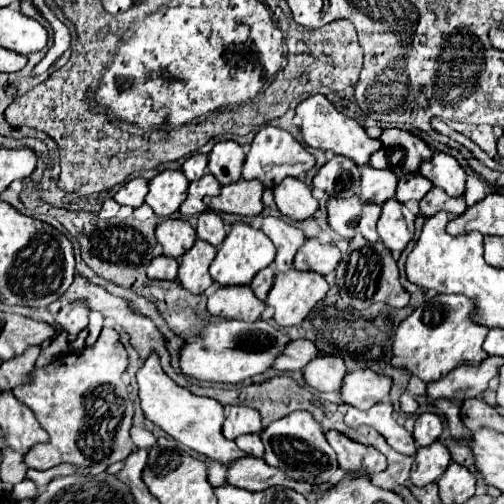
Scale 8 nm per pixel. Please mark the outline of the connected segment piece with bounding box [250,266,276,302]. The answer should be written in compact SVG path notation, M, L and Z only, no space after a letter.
M268 266L268 268L260 270L260 274L256 274L256 278L252 280L252 286L250 286L250 288L254 290L256 298L260 298L262 302L266 300L266 296L268 296L268 290L272 288L272 282L274 282L274 276L276 276L274 268L272 268L272 266Z

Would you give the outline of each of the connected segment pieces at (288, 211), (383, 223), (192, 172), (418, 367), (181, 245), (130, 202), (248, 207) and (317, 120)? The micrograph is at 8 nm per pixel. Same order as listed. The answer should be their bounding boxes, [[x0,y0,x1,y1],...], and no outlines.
[[274,178,318,220],[378,198,416,256],[182,154,208,182],[392,294,488,382],[156,220,196,260],[114,178,148,208],[208,180,264,216],[296,94,382,166]]

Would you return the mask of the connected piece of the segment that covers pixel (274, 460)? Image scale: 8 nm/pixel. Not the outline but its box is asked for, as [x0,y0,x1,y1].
[262,412,338,486]

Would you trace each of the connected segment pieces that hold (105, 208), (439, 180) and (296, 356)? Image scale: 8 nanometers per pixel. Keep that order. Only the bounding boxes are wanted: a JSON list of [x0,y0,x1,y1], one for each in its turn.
[[98,198,120,220],[420,152,466,196],[272,338,318,372]]

